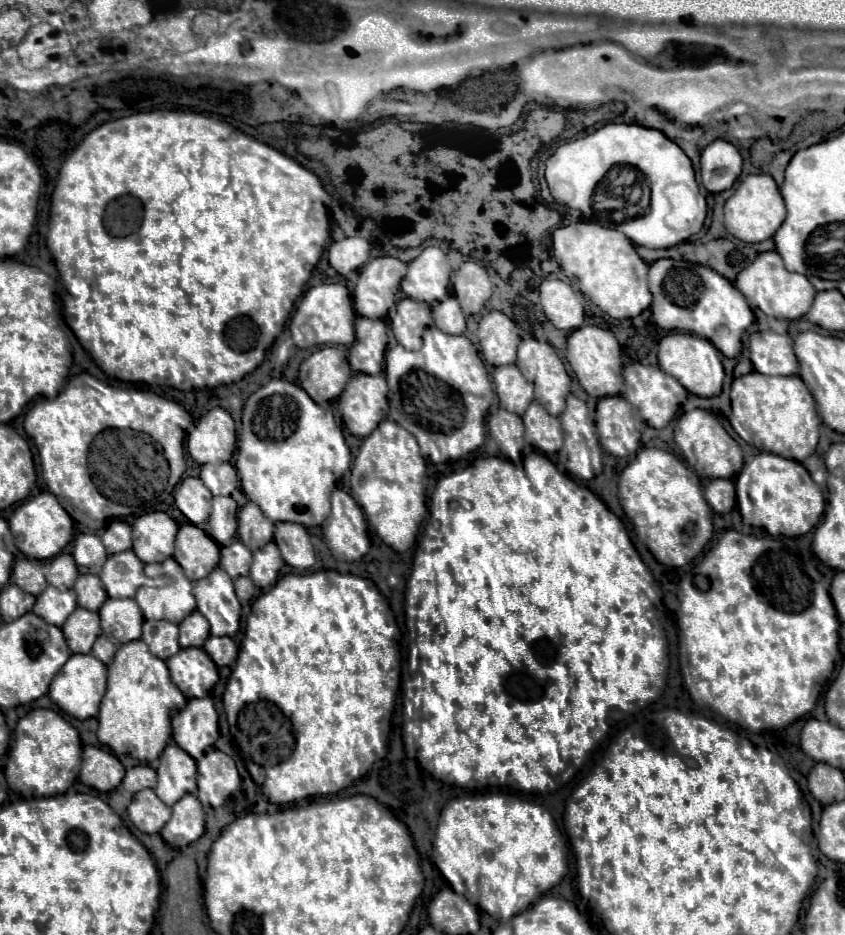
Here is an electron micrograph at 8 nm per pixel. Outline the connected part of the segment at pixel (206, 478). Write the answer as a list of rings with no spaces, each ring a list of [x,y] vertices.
[[[231,460],[201,466],[200,479],[212,493],[212,508],[215,496],[230,496],[238,487],[237,472]]]

